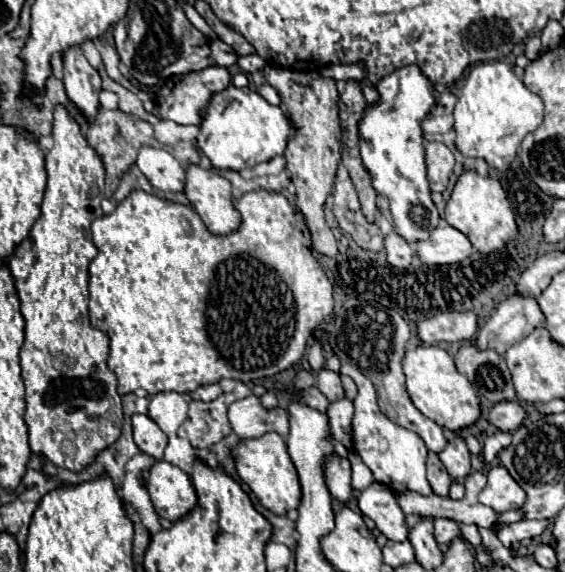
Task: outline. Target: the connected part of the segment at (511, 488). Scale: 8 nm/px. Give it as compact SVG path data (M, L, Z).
M491 467L487 471L487 485L479 493L479 501L483 505L493 507L495 511L509 511L523 507L527 493L521 485L507 473L505 467Z

